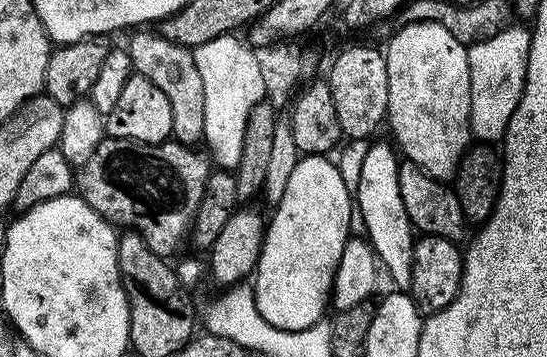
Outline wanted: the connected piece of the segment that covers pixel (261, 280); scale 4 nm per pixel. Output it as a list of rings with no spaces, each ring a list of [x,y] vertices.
[[[303,155],[295,163],[295,168],[287,175],[283,196],[275,207],[275,216],[270,216],[265,227],[263,248],[259,254],[259,264],[253,272],[255,304],[273,325],[282,331],[308,331],[312,325],[324,318],[323,310],[329,307],[329,300],[335,286],[335,270],[341,261],[351,231],[353,217],[353,191],[345,185],[343,174],[327,155]]]

